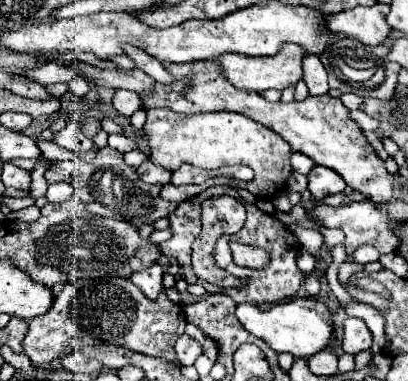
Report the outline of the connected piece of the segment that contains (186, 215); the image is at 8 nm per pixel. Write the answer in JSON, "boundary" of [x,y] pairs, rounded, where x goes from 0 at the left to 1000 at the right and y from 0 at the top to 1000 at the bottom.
{"boundary":[[[522,488],[507,493],[502,504],[453,525],[429,556],[414,562],[414,598],[424,609],[424,619],[414,630],[404,630],[400,640],[390,640],[395,667],[404,672],[429,672],[429,682],[444,693],[444,703],[458,714],[458,740],[463,745],[483,745],[493,740],[473,709],[468,709],[468,682],[463,682],[463,661],[468,661],[468,640],[473,630],[488,619],[493,609],[493,535],[507,520],[522,514],[542,514],[542,509],[566,509],[566,514],[583,514],[581,499],[566,488]]]}

